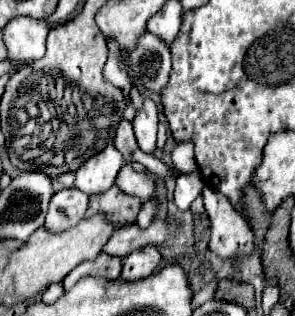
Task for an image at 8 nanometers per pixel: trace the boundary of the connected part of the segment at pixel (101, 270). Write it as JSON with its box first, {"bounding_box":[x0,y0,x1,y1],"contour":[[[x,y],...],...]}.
{"bounding_box":[63,252,123,290],"contour":[[[101,252],[95,260],[87,260],[83,264],[79,264],[71,274],[67,274],[63,278],[63,288],[71,290],[75,286],[75,282],[83,276],[95,276],[95,278],[105,278],[105,280],[117,280],[119,272],[121,272],[123,260],[109,256],[105,252]]]}

